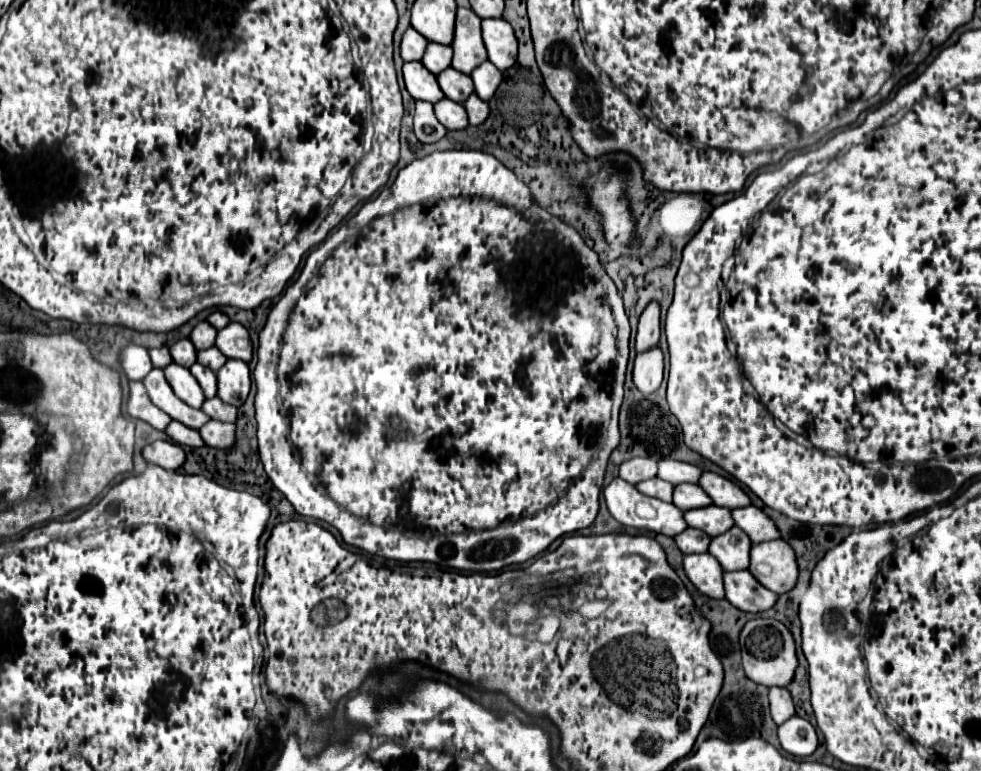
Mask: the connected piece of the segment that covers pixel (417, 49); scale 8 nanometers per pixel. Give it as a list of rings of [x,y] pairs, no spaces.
[[[410,27],[402,37],[400,55],[404,61],[422,61],[426,47],[428,47],[428,39]]]

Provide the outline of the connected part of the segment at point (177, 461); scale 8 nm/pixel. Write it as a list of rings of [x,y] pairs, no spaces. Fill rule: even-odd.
[[[156,441],[152,445],[146,445],[142,455],[148,463],[158,465],[168,471],[180,469],[180,465],[184,465],[184,461],[186,461],[184,449],[172,441]]]

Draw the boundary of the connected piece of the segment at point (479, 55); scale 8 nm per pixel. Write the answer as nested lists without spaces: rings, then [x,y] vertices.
[[[458,9],[456,17],[456,35],[454,35],[454,59],[452,67],[460,73],[470,75],[480,63],[488,59],[486,47],[482,43],[482,33],[480,33],[480,17],[472,9]]]

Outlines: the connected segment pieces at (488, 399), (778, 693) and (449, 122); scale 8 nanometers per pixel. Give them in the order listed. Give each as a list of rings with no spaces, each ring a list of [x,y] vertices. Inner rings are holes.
[[[436,151],[432,155],[426,155],[424,159],[416,159],[404,169],[400,169],[396,181],[383,189],[376,199],[366,201],[362,209],[344,221],[334,233],[330,233],[312,253],[306,258],[304,267],[300,275],[280,297],[278,305],[270,311],[270,319],[266,323],[266,329],[260,333],[260,347],[257,350],[258,363],[254,369],[254,379],[256,379],[255,396],[255,419],[258,421],[258,447],[260,447],[260,459],[264,463],[266,475],[274,483],[274,487],[284,493],[284,497],[294,505],[296,513],[312,519],[320,519],[336,527],[344,539],[344,543],[364,549],[368,553],[376,553],[386,559],[396,559],[396,561],[432,561],[444,567],[452,567],[458,571],[478,571],[478,573],[488,573],[488,571],[500,571],[502,567],[508,565],[518,565],[526,563],[528,559],[536,557],[538,553],[546,551],[558,537],[569,533],[586,529],[592,525],[592,521],[598,515],[600,509],[600,489],[604,483],[604,473],[608,465],[610,453],[618,447],[620,443],[620,433],[618,433],[619,412],[624,398],[624,383],[626,369],[628,365],[628,339],[630,339],[630,325],[628,317],[624,313],[622,305],[622,295],[618,293],[616,285],[612,279],[606,275],[604,267],[598,261],[596,251],[592,251],[580,233],[560,221],[558,217],[550,215],[546,209],[542,209],[530,195],[530,189],[524,181],[520,181],[508,167],[504,167],[496,157],[482,153],[482,151]],[[480,439],[486,443],[480,449]]]
[[[772,687],[770,689],[770,713],[772,719],[782,725],[786,719],[790,719],[794,715],[794,703],[792,703],[792,695],[788,689],[780,689],[780,687]]]
[[[442,99],[434,105],[438,121],[448,129],[448,131],[460,131],[468,127],[468,115],[464,105],[454,103],[450,99]]]

